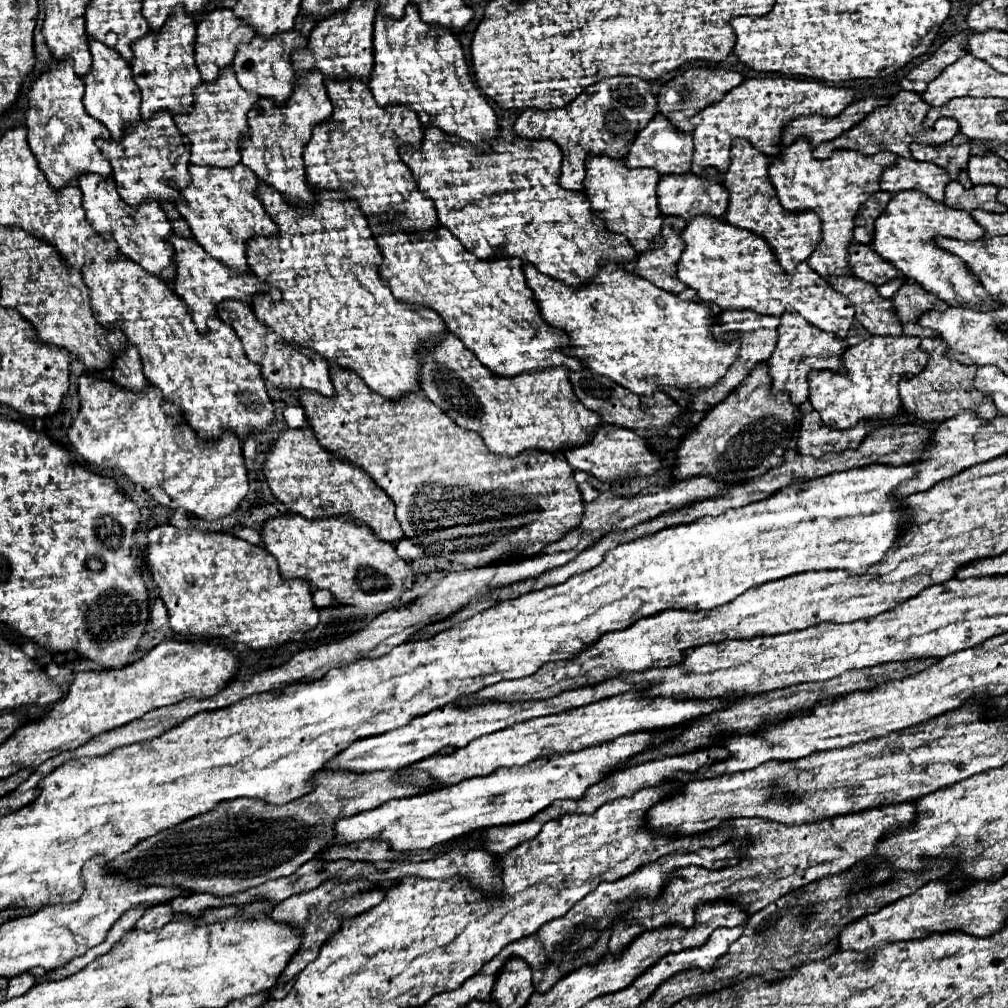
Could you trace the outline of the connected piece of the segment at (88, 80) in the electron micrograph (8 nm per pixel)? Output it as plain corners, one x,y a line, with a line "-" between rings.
90,38
90,54
92,54
92,70
84,76
86,94
84,94
84,106
86,112
100,120
112,134
112,140
120,142
130,126
136,126
140,120
140,90
136,82
132,80
130,64
116,54
116,50
108,50
108,46
100,46
100,42
92,42

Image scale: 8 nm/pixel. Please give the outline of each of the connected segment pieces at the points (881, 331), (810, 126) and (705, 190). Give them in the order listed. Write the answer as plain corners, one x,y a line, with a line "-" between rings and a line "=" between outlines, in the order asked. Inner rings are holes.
830,276
830,284
852,302
856,310
856,320
870,334
878,336
902,334
900,320
892,310
892,300
882,298
874,284
858,280
856,276
=
866,98
866,100
850,104
834,118
824,118
824,116
816,116
816,114
814,116
800,116
796,120
790,120
784,126
780,144
788,146
788,144
796,142
796,138
806,136
812,146
818,146
820,142
840,136
844,130
852,128
854,122
858,122
860,118
870,114
876,106
882,106
886,102
888,102
888,98
=
706,168
706,174
664,174
658,182
656,194
658,194
658,208
662,214
672,214
672,216
680,216
684,220
694,218
696,214
708,214
714,218
722,218
724,210
728,206
728,192
724,188
724,184
720,182
722,174
716,168

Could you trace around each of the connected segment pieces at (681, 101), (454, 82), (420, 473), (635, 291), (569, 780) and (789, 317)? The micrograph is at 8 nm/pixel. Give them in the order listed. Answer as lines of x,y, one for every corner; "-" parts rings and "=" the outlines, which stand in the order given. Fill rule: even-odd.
702,66
702,68
688,68
682,74
678,74
676,78
668,80
660,88
660,92
658,92
658,112
664,114
664,118
668,118
682,132
692,132
690,118
694,114
698,114
702,106
708,106
708,104
718,102
720,98
724,98
724,94
728,90
732,90
734,86
738,86
742,80
744,80
742,74
734,72
734,70
706,68
706,66
=
408,4
408,10
400,22
388,22
388,18
376,16
374,22
374,72
372,80
368,80
368,88
378,102
380,108
388,108
390,104
400,104
414,110
424,128
440,128
446,134
454,134
460,140
470,142
478,150
488,150
492,138
498,134
498,118
480,90
472,84
464,52
454,34
440,34
440,30
432,30
432,26
424,26
420,16
416,14
416,6
=
330,366
330,376
336,390
332,398
320,398
320,394
312,394
312,390
304,390
304,394
300,394
302,408
304,412
308,410
308,420
314,436
318,438
318,444
330,454
346,458
348,462
360,466
366,474
370,474
370,478
394,500
396,516
402,524
404,534
410,538
418,534
414,536
416,544
422,546
452,540
448,542
452,550
462,550
456,548
456,544
462,546
460,538
476,534
474,530
464,530
460,526
440,528
442,524
420,530
420,524
416,524
416,512
426,512
426,500
422,498
426,486
466,488
474,496
500,496
500,508
506,508
506,514
502,518
482,520
482,548
472,548
482,550
484,564
512,560
526,552
526,544
528,556
538,554
548,542
578,526
582,518
583,500
582,504
578,502
566,505
562,494
558,496
556,492
556,496
550,498
548,492
548,482
556,482
558,478
564,478
566,472
572,472
566,460
550,458
550,454
532,454
532,450
518,454
516,458
496,458
496,454
492,454
484,446
482,438
476,432
458,428
436,404
432,404
424,396
408,398
408,402
386,402
386,398
372,392
350,370
-
474,442
480,442
480,454
476,454
-
458,452
472,452
468,454
468,466
464,466
464,462
458,462
=
524,262
524,274
528,286
536,294
536,302
544,320
554,328
564,330
572,338
572,354
576,354
576,358
584,358
592,372
618,382
634,394
648,396
664,388
710,388
720,382
728,366
738,356
740,336
736,332
728,332
724,340
716,338
712,332
716,320
712,316
704,316
702,302
684,302
676,294
660,290
644,278
612,266
612,262
604,262
604,270
600,270
600,274
584,286
564,286
562,282
556,282
554,278
546,278
544,274
536,272
530,262
=
654,730
626,734
624,738
606,742
604,746
590,746
588,750
578,750
576,754
552,754
552,758
540,758
522,768
514,766
482,778
468,778
452,786
432,788
410,798
390,800
374,810
336,820
334,838
328,846
350,846
364,840
384,840
392,852
428,850
480,828
524,822
550,806
554,800
582,798
588,786
606,778
606,774
600,774
604,766
616,766
616,762
624,762
624,758
632,758
632,754
652,746
652,734
=
786,312
780,316
778,344
768,360
772,376
772,392
788,392
792,402
800,406
808,400
808,372
810,370
834,370
844,374
844,352
848,350
846,338
838,338
832,332
822,332
812,328
798,312

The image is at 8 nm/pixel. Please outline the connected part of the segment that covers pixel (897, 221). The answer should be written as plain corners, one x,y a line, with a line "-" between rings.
902,190
902,194
896,194
888,202
886,210
876,218
870,246
886,262
896,266
906,278
918,282
928,292
940,296
952,306
1000,306
1000,302
988,298
988,292
976,282
976,276
962,266
960,258
934,246
936,236
956,240
978,240
982,238
982,228
964,210
948,208
944,202
936,202
918,190

